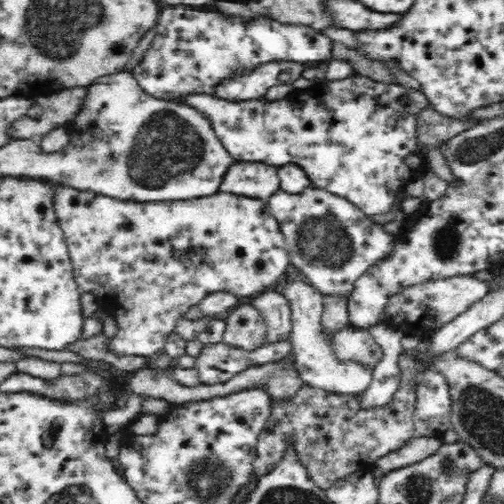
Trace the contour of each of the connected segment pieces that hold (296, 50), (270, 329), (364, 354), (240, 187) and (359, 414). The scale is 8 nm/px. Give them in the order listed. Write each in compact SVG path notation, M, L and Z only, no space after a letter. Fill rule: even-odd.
M166 4L161 7L150 49L137 67L135 78L156 97L173 100L187 91L214 94L212 88L230 74L244 72L262 62L280 60L298 64L324 65L334 57L336 42L307 26L280 24L256 18L252 23L234 23L226 15L196 10L192 5Z
M280 290L276 292L263 292L253 300L256 308L264 315L267 332L264 341L275 343L290 340L294 323L292 322L292 303Z
M344 328L336 332L334 342L336 342L337 353L342 357L354 357L364 363L372 363L372 366L376 366L382 354L380 345L368 330Z
M238 162L226 171L219 192L262 198L263 201L267 201L270 194L280 190L278 182L280 180L275 166Z
M401 354L402 387L394 401L370 412L357 410L359 397L342 398L321 390L302 386L290 402L274 400L274 410L268 424L257 434L253 446L251 470L257 475L272 470L288 453L306 468L310 478L320 488L330 488L338 479L354 473L364 473L371 462L391 450L400 448L414 436L414 388L407 386L408 378L415 373L414 356Z

